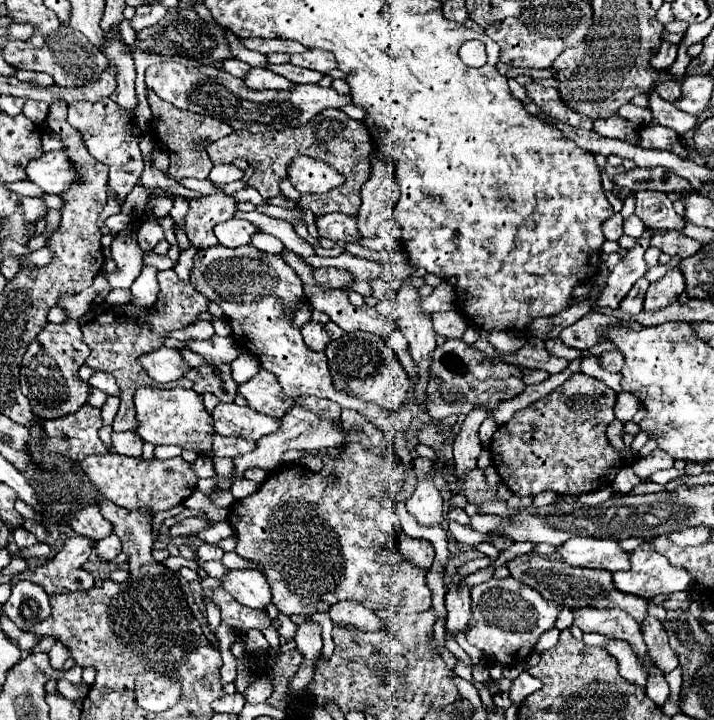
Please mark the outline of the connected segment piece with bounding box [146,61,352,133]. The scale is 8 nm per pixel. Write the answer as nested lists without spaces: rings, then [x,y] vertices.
[[[156,63],[146,69],[146,85],[156,91],[164,101],[172,103],[178,109],[192,113],[210,115],[222,119],[234,131],[246,129],[250,133],[282,131],[286,127],[302,127],[314,115],[324,109],[342,109],[350,105],[350,95],[340,95],[332,87],[324,89],[320,85],[296,85],[292,91],[254,91],[244,85],[242,79],[208,65],[188,67],[182,63]]]

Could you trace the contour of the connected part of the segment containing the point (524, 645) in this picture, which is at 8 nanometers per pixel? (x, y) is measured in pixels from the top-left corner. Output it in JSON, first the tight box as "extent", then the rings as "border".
{"extent":[466,577,560,665],"border":[[[512,577],[490,579],[472,587],[472,617],[466,639],[496,665],[520,665],[530,657],[540,635],[554,627],[558,613],[560,605],[546,601],[528,585],[518,583]]]}

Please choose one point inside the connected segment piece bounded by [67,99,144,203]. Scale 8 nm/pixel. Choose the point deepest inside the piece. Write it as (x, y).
(111, 135)

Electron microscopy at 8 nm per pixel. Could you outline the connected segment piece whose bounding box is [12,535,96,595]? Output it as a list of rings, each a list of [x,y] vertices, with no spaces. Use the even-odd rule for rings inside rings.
[[[74,535],[66,541],[66,547],[48,563],[40,565],[36,571],[28,569],[12,579],[16,581],[32,581],[48,595],[54,593],[74,593],[74,591],[88,591],[94,587],[94,577],[82,569],[82,565],[88,561],[94,539],[86,539],[80,535]]]

